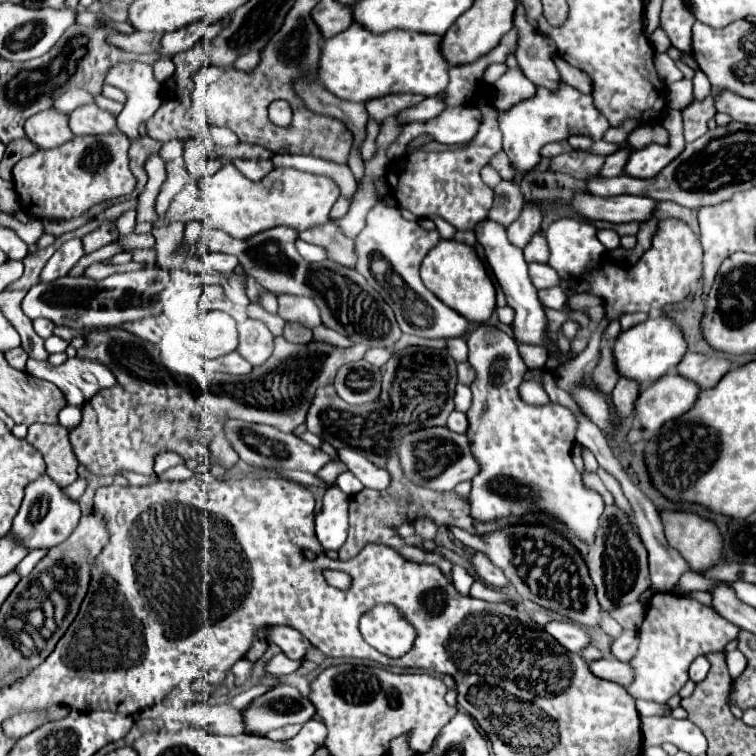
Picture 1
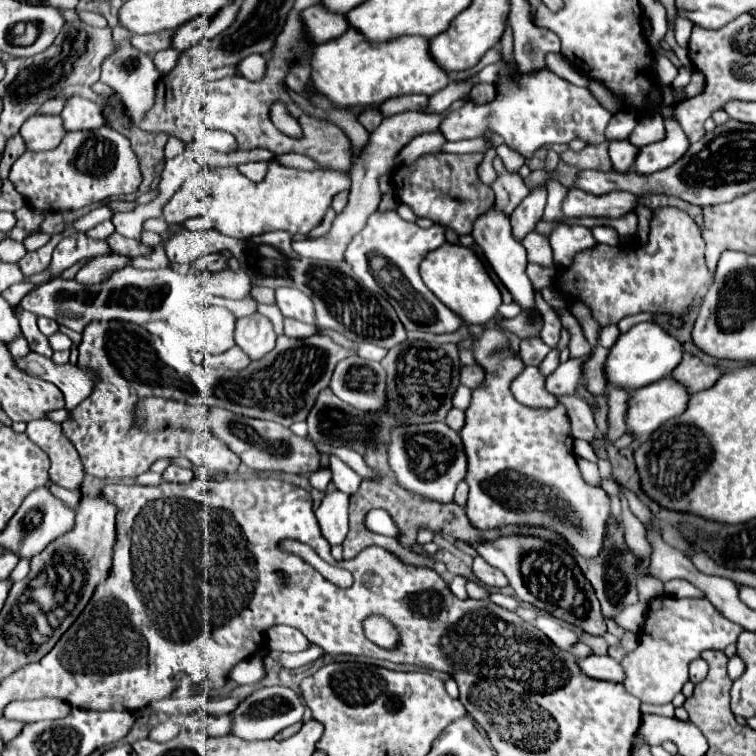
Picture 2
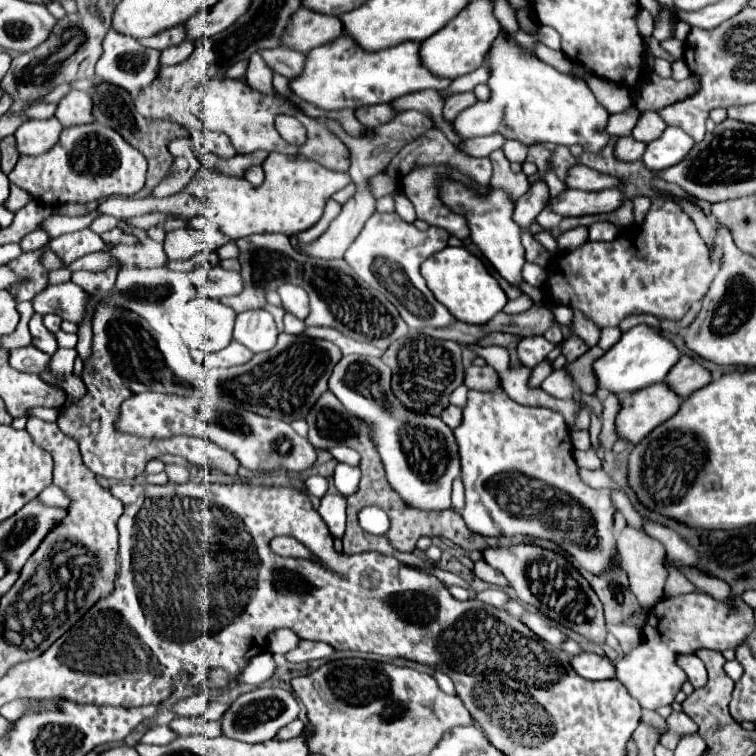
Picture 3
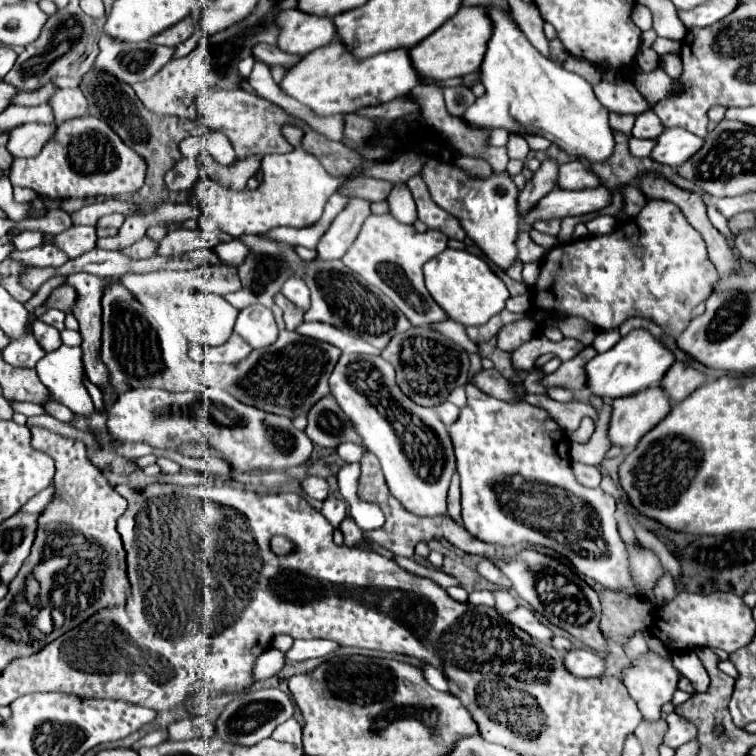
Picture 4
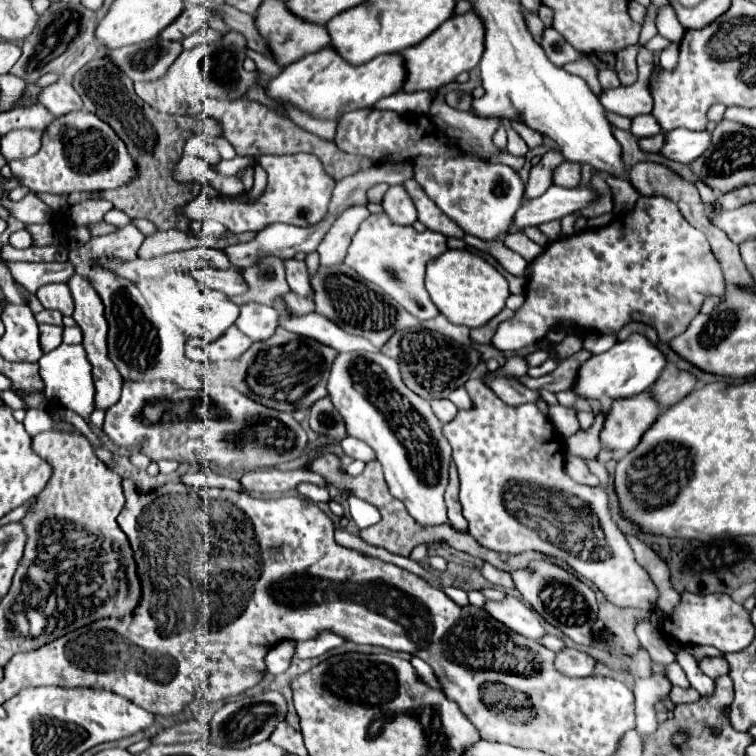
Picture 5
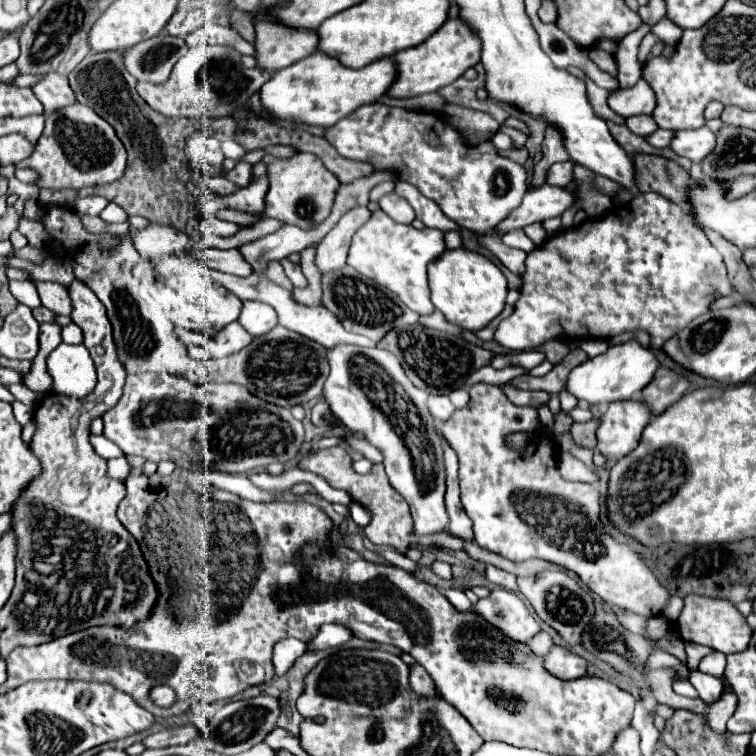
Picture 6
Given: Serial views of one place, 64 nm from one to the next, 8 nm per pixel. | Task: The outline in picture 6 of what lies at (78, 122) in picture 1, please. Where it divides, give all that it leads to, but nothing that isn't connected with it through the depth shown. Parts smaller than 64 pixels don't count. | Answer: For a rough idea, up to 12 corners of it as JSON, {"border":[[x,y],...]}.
{"border":[[56,72],[32,88],[44,112],[76,102],[68,78]]}

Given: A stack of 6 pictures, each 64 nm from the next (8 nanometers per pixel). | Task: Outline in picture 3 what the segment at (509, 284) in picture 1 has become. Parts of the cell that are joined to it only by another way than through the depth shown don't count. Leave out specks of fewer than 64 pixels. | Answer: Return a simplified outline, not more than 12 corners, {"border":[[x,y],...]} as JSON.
{"border":[[444,180],[440,198],[468,218],[470,238],[522,288],[522,230],[506,192],[476,196]]}

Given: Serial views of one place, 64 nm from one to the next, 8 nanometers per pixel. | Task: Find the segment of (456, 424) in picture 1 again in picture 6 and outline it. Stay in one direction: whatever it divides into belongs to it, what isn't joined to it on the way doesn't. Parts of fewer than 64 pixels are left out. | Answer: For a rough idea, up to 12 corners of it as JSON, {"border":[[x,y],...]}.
{"border":[[430,396],[428,408],[440,422],[456,410],[448,396]]}

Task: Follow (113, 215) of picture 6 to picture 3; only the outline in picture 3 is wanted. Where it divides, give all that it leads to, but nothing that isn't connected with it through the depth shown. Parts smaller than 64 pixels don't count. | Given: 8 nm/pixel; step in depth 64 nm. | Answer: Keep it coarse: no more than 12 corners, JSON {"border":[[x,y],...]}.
{"border":[[104,214],[92,222],[96,234],[118,226],[118,220]]}

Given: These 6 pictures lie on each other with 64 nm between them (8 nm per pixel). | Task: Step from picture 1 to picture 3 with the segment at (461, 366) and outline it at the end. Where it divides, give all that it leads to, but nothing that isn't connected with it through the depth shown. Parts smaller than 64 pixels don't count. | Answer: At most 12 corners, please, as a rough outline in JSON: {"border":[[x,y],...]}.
{"border":[[468,366],[466,386],[492,390],[498,372],[492,366]]}

